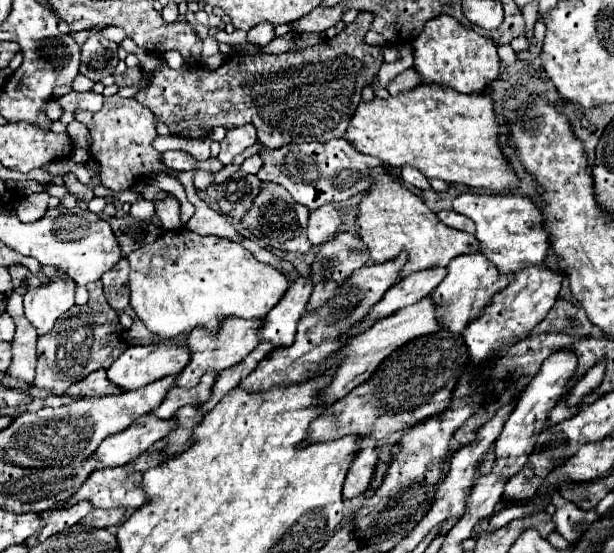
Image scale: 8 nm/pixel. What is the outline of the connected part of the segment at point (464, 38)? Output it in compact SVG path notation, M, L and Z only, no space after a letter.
M452 16L432 18L422 34L412 42L414 48L414 70L424 82L454 88L462 94L482 92L500 72L500 58L496 52L496 42L492 38L480 36L472 28L460 24Z

